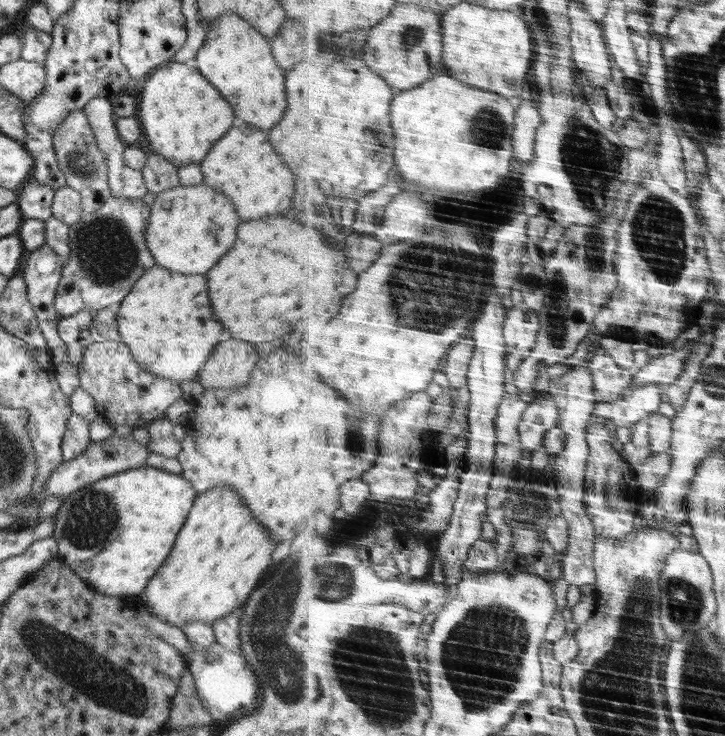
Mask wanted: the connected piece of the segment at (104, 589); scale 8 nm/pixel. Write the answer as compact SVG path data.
M147 464L97 480L65 497L53 516L58 557L100 594L140 596L173 549L197 496L182 475Z

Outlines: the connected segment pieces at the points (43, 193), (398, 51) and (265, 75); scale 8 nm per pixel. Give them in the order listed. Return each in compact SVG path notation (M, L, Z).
M28 177L18 193L17 206L24 218L33 218L44 222L51 217L51 208L55 190L39 183L34 177Z
M399 4L393 13L371 30L366 46L366 64L393 86L394 94L414 90L444 74L445 31L443 16L417 4Z
M225 12L210 24L206 40L196 53L194 67L230 103L235 118L244 124L270 130L286 110L284 71L272 58L268 38L264 38L241 16Z

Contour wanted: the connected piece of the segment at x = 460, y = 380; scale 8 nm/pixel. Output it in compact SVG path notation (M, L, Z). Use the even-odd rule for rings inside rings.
M470 335L465 336L452 350L449 350L447 366L443 369L450 380L448 389L456 393L461 386L469 384L471 362L477 349L476 339Z

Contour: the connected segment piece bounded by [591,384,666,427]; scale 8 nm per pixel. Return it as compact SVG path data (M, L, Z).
M649 384L634 388L623 399L614 402L600 401L592 416L591 424L609 419L618 426L630 427L641 420L648 420L652 414L659 413L665 388L663 384Z

